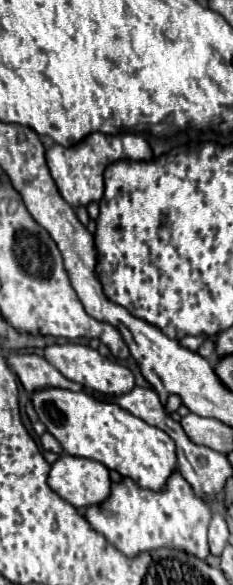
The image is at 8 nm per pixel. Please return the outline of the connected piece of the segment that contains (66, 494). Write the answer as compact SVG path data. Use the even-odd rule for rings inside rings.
M69 454L51 464L47 484L75 508L101 504L111 490L109 470L101 462Z

